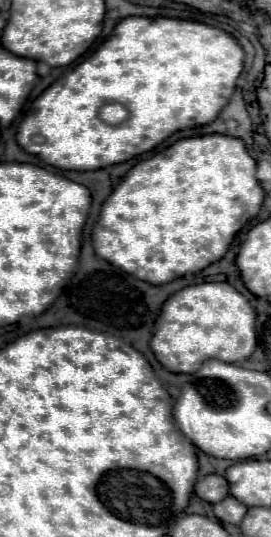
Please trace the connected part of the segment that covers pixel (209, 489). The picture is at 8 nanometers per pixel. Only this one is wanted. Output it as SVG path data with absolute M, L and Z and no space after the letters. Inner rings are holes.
M205 475L205 477L197 479L195 493L209 503L219 503L221 499L225 499L229 495L227 479L223 475Z

